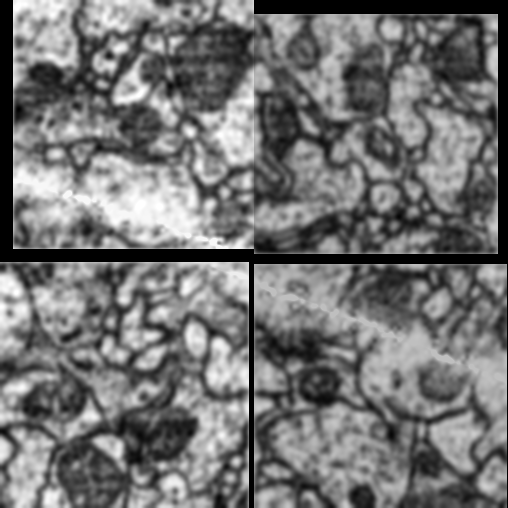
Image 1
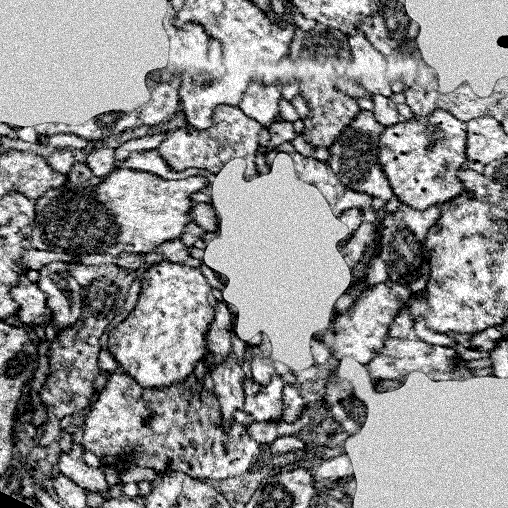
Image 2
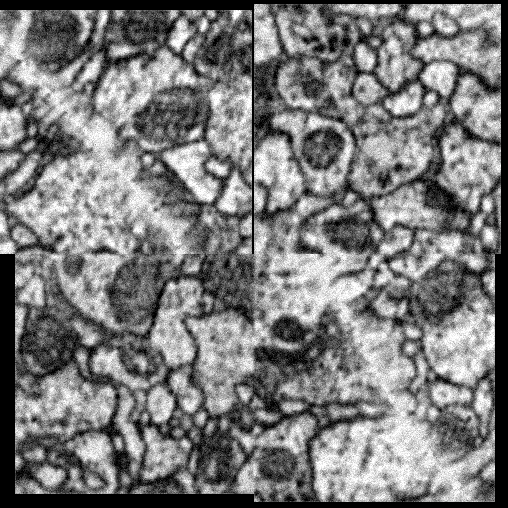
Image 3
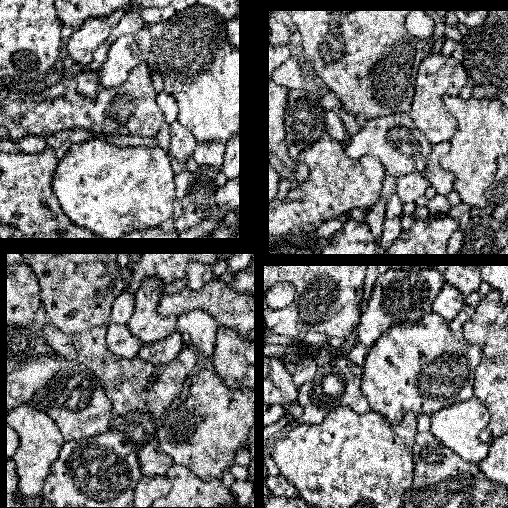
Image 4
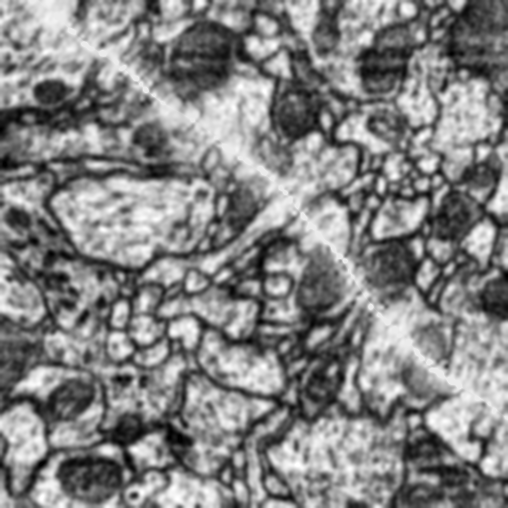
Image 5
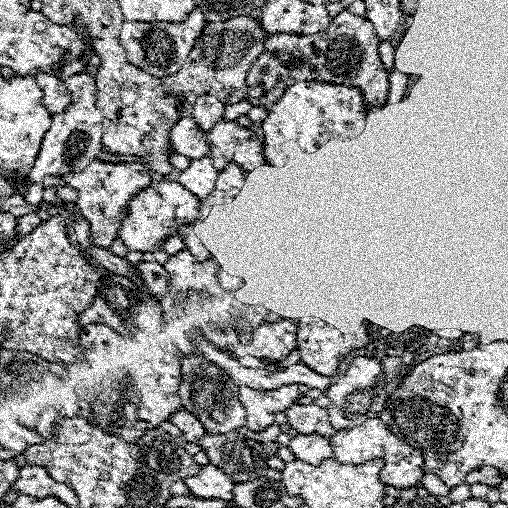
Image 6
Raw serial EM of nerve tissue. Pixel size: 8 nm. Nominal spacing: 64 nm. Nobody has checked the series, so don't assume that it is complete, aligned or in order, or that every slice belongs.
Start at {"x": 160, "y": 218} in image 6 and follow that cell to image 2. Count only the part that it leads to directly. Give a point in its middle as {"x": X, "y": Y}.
{"x": 357, "y": 333}

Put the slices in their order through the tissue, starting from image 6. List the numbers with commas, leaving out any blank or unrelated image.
6, 3, 5, 4, 1, 2

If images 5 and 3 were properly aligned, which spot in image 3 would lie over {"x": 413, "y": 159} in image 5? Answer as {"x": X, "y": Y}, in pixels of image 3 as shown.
{"x": 173, "y": 398}

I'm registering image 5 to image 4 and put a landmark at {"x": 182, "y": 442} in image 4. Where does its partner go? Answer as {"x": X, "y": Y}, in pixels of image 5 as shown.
{"x": 179, "y": 440}

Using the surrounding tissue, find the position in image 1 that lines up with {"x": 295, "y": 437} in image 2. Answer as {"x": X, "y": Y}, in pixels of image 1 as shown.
{"x": 121, "y": 388}

